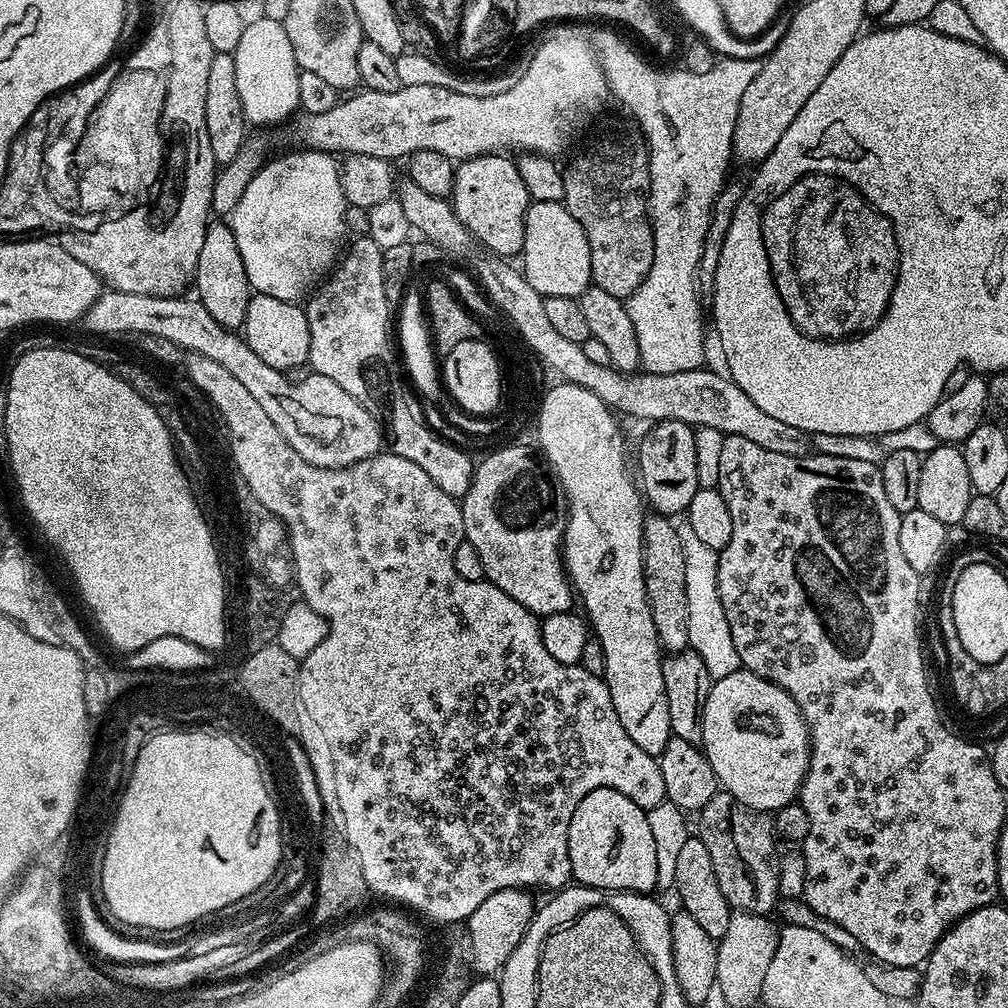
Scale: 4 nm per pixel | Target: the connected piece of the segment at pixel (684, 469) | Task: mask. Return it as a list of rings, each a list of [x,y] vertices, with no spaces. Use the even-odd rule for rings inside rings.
[[[658,420],[651,425],[652,428],[644,436],[640,444],[640,472],[638,468],[638,480],[642,485],[642,496],[647,507],[653,513],[669,518],[676,518],[676,515],[687,513],[694,494],[700,489],[698,482],[698,458],[694,451],[696,434],[693,425],[677,420]]]

